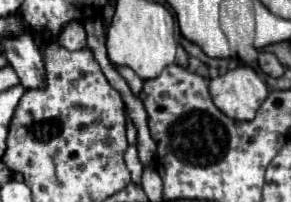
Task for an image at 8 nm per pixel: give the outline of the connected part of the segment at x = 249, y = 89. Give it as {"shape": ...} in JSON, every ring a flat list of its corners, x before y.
{"shape":[[240,65,210,79,210,95,216,107,230,119,252,121,268,95,268,87,252,67]]}

